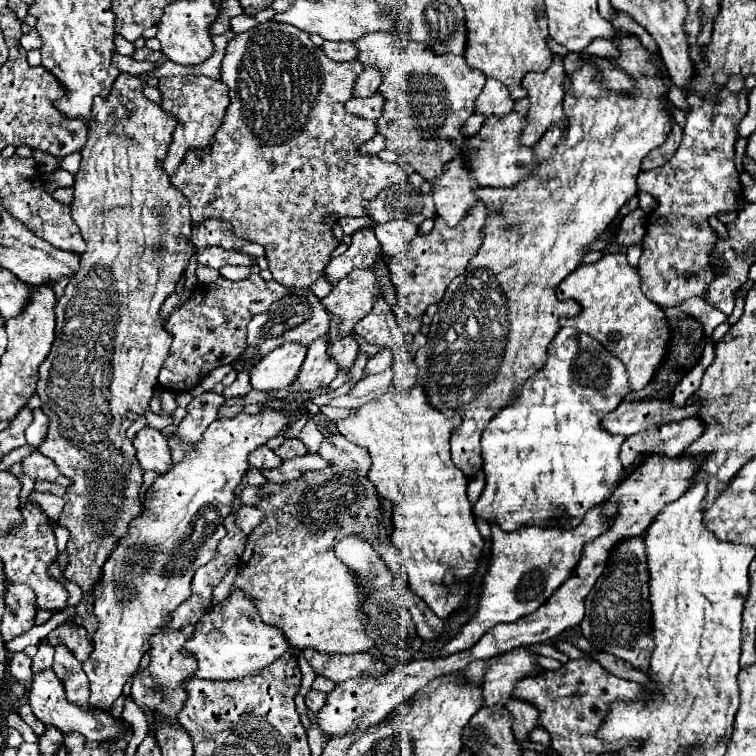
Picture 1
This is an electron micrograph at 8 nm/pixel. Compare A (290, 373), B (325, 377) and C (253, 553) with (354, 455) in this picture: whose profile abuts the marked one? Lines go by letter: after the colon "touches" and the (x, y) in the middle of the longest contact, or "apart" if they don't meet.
A: apart
B: apart
C: touches (346, 469)

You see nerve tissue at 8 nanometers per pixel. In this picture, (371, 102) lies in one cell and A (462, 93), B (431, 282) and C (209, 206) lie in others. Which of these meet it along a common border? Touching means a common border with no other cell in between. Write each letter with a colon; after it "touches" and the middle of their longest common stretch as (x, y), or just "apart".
A: touches (383, 104)
B: apart
C: touches (356, 115)

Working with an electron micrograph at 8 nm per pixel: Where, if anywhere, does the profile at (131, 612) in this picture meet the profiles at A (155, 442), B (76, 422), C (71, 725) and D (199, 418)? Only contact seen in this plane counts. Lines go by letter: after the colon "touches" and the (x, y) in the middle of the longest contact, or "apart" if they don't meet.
A: touches (168, 471)
B: touches (103, 566)
C: touches (101, 709)
D: touches (195, 442)

